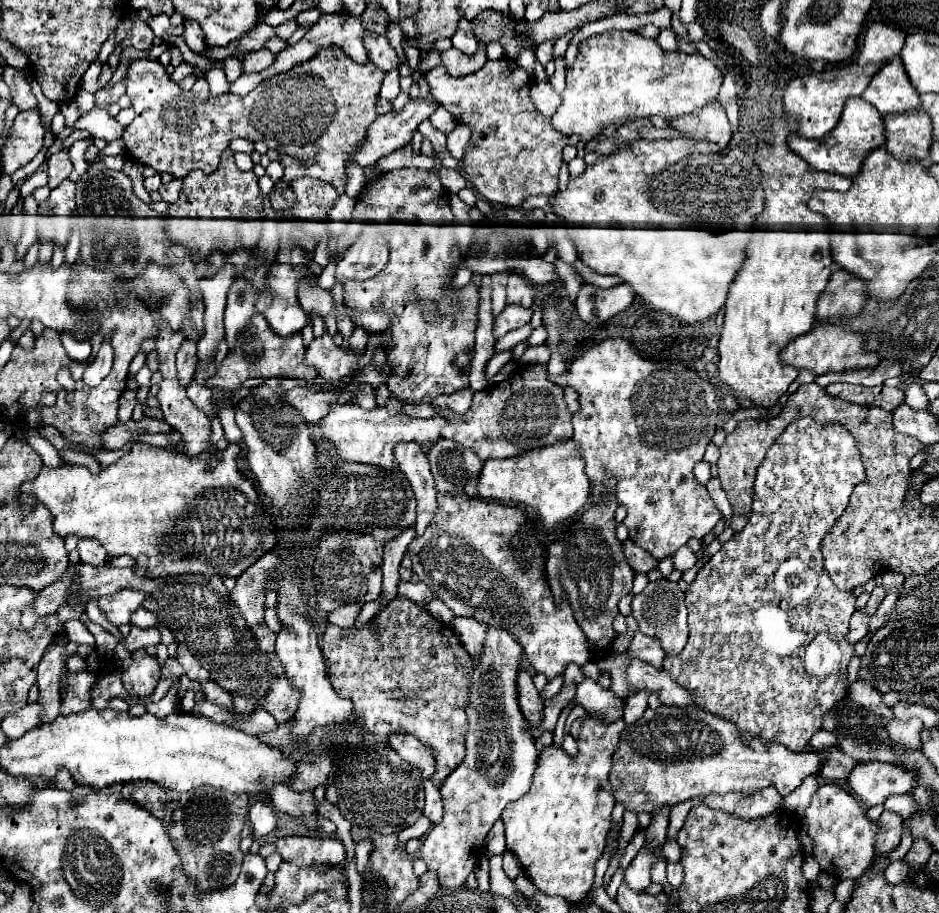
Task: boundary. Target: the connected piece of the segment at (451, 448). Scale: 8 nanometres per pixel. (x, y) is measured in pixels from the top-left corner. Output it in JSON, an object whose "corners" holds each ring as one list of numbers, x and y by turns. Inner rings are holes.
{"corners":[[438,440,427,454,431,472,439,492,462,492,468,478,478,476,482,462,474,452,462,450,452,440]]}

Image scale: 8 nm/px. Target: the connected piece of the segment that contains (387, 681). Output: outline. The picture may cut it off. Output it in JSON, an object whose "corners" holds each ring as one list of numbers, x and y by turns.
{"corners":[[394,598,386,610,376,618,378,630,372,632,366,624,364,628,340,628,334,624,326,626,322,636,322,654,328,666,328,678,334,690,342,698,350,698,356,710,356,724,372,732,378,740,386,742,392,732,414,734,424,746,432,750,436,760,436,772,432,782,440,788,448,772,464,760,464,738,468,730,466,720,466,700,468,700,468,674,472,672,472,658,464,650,458,634,444,622,434,620,422,606,414,604,408,598]]}

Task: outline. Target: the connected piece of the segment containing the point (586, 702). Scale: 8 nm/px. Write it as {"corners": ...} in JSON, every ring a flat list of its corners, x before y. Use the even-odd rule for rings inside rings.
{"corners":[[586,678,582,684,578,684,576,704,584,706,588,714,600,714,606,722,616,722,618,718,622,718,626,702,612,690,604,690,594,680]]}

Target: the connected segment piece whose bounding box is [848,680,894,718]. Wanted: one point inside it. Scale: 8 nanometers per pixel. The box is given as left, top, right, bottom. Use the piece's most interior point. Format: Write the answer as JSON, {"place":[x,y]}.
{"place":[862,693]}

